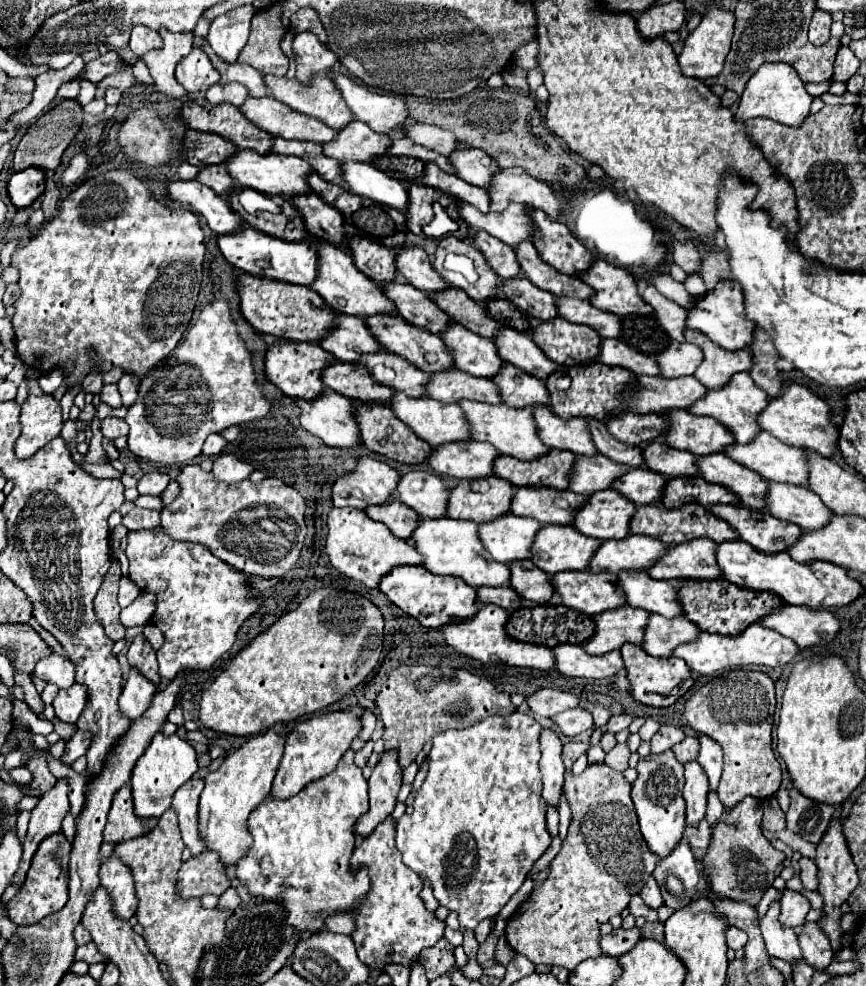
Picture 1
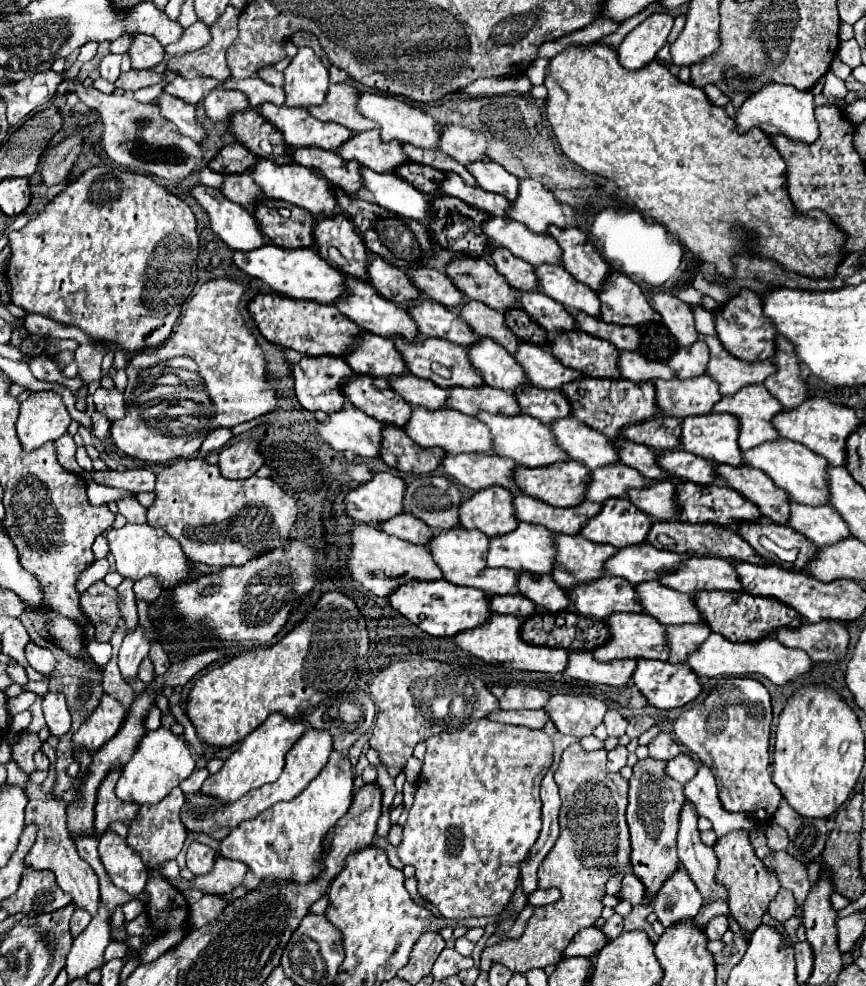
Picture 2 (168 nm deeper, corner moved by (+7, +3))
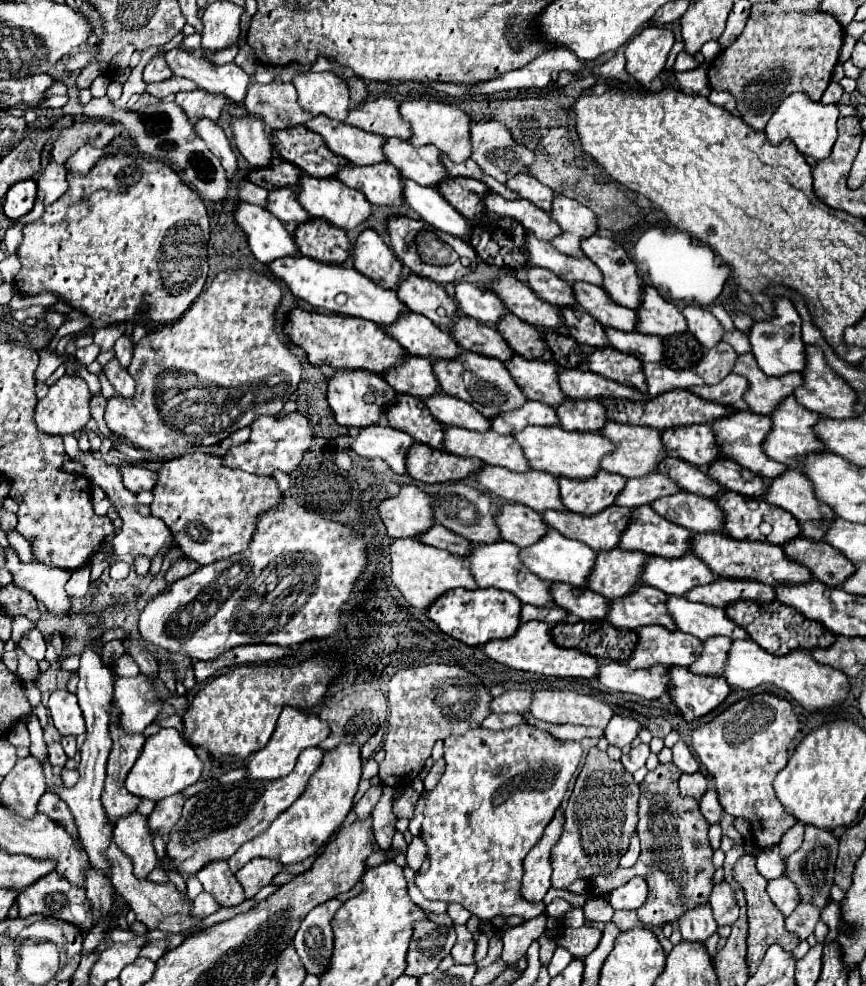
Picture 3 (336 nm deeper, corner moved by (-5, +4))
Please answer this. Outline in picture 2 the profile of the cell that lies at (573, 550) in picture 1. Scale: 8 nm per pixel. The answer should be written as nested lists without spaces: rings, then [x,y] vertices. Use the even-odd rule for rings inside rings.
[[[556,536],[556,548],[552,578],[564,590],[602,578],[606,560],[618,552],[606,544],[592,544],[582,536]]]

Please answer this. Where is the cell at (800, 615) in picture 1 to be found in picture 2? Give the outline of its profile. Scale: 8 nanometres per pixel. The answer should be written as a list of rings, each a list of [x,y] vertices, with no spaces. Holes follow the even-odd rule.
[[[824,620],[820,624],[804,624],[804,628],[798,628],[796,632],[780,632],[780,636],[776,636],[776,638],[780,640],[780,644],[784,644],[788,648],[800,648],[800,650],[808,652],[814,662],[842,660],[848,652],[848,642],[850,642],[850,634],[848,634],[846,626],[840,622],[830,622],[830,620]]]

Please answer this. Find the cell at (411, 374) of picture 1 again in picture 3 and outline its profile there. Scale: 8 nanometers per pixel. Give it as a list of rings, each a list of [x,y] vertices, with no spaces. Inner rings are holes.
[[[442,391],[430,395],[424,399],[424,405],[440,419],[440,423],[446,425],[458,425],[474,431],[488,431],[490,421],[484,419],[470,403],[464,403],[462,399],[452,399],[452,395],[444,395]]]

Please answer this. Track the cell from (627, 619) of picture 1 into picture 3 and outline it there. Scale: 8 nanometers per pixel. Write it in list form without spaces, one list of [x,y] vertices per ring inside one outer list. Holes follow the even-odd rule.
[[[640,627],[638,643],[628,667],[650,667],[662,663],[666,667],[688,667],[702,651],[702,641],[680,629],[668,631],[666,627]]]

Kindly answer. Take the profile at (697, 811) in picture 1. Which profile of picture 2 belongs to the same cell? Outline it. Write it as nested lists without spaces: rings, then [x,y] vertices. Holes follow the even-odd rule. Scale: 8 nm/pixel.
[[[684,804],[680,814],[680,832],[678,832],[678,858],[700,890],[704,898],[712,900],[724,900],[728,896],[728,890],[720,884],[716,884],[716,868],[718,860],[710,846],[706,846],[700,840],[700,832],[696,828],[698,816],[692,812],[690,804]]]

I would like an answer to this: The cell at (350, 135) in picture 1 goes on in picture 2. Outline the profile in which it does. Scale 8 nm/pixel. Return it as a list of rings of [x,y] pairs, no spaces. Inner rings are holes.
[[[360,132],[344,144],[338,152],[346,160],[358,160],[362,166],[368,166],[370,170],[384,172],[384,174],[394,174],[394,170],[402,164],[408,164],[408,156],[402,150],[402,144],[392,142],[382,142],[380,132]]]

